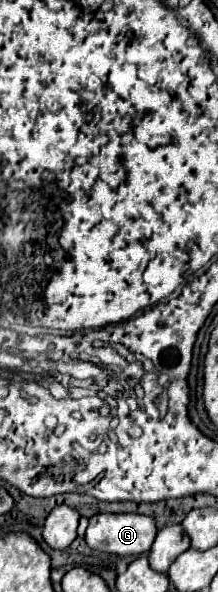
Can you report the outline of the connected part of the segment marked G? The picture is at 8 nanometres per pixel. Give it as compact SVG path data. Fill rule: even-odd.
M95 514L89 518L85 542L89 548L115 556L141 556L155 540L153 518L139 514Z

